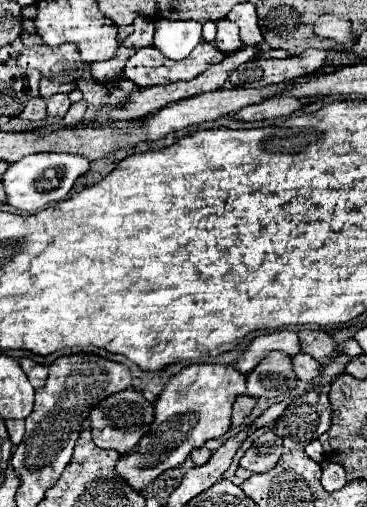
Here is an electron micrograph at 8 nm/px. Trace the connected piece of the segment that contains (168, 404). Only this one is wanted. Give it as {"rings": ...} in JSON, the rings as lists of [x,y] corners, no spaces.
{"rings":[[[191,364],[183,368],[161,392],[155,402],[155,420],[149,434],[139,442],[135,450],[121,456],[119,474],[135,490],[145,488],[155,474],[181,466],[191,450],[201,448],[207,440],[223,436],[231,426],[231,410],[237,396],[245,394],[245,374],[233,366],[223,364]]]}

